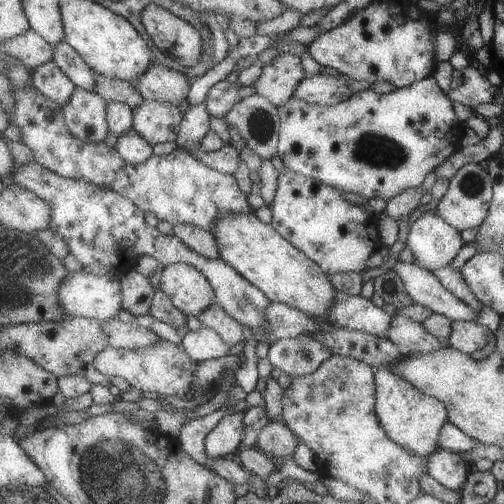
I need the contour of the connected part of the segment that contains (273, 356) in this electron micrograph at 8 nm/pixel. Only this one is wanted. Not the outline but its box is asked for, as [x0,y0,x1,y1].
[267,336,333,378]

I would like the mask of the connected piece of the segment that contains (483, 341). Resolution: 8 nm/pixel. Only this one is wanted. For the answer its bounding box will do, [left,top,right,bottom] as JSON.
[448,321,497,355]

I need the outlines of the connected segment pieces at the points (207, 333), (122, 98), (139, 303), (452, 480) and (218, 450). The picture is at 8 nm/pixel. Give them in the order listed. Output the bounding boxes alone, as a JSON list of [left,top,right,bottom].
[[182,325,232,363],[95,73,145,109],[121,268,156,316],[429,449,469,491],[206,412,245,459]]

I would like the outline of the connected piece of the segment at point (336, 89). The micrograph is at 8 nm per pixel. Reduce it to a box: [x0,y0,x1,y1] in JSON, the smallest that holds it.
[294,74,353,106]

